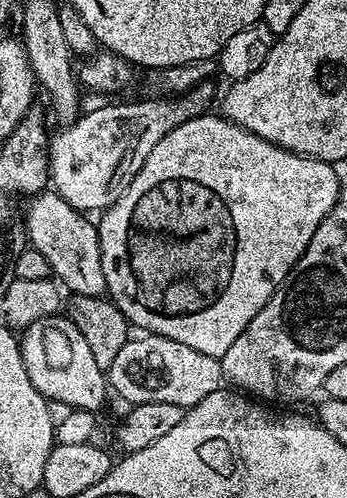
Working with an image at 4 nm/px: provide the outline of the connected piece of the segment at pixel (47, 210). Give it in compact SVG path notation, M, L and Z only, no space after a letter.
M47 189L29 200L30 208L24 215L24 230L28 236L29 246L35 247L48 261L51 272L56 276L57 282L67 292L75 295L106 295L106 282L100 261L100 241L98 228L93 222L89 223L87 216L72 205L61 199L53 190Z

